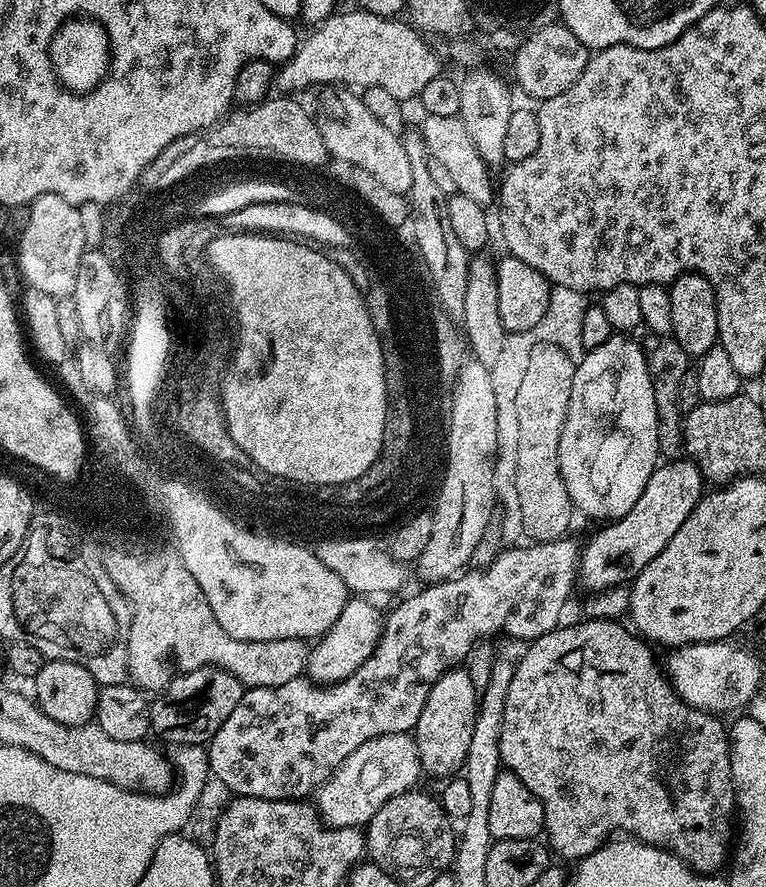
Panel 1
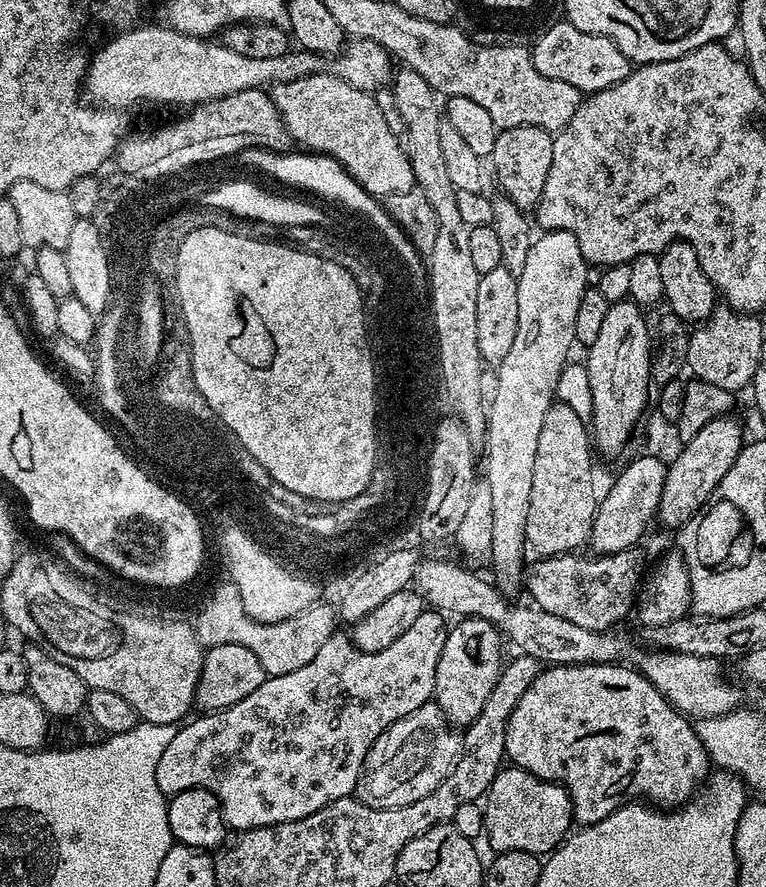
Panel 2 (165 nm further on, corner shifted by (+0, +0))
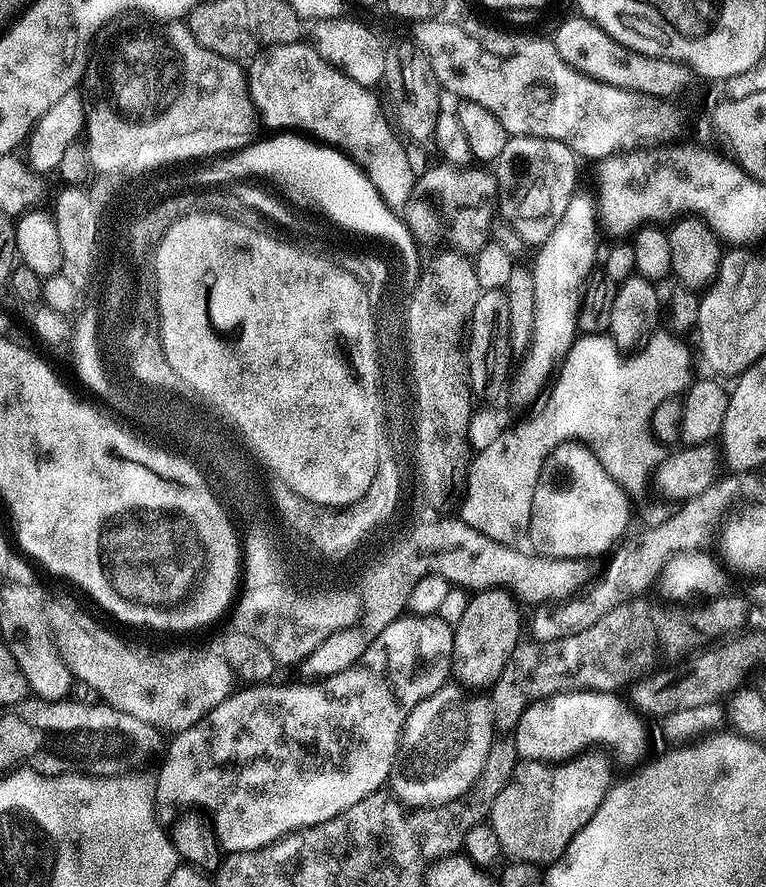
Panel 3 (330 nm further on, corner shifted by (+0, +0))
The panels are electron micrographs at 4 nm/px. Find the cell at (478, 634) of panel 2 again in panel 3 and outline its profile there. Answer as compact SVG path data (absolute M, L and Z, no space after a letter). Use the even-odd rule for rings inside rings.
M480 590L468 601L466 625L468 636L472 641L468 644L468 664L459 665L458 676L468 688L487 689L500 676L500 669L516 649L516 606L515 599L510 598L504 590Z

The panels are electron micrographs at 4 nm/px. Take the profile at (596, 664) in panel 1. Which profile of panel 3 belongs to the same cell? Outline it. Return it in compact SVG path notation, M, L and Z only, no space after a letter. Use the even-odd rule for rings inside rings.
M559 692L544 700L535 700L514 729L517 757L521 761L563 762L591 746L603 746L609 753L617 752L624 760L639 761L648 736L643 722L635 716L637 713L631 707L628 709L620 698L614 692Z

